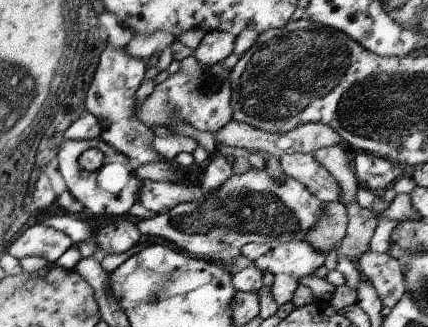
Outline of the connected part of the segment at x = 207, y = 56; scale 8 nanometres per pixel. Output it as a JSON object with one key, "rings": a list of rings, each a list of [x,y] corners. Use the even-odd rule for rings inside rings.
{"rings":[[[214,30],[205,34],[201,39],[199,47],[195,49],[194,56],[199,65],[203,67],[213,67],[217,63],[222,63],[233,53],[235,39],[231,33]]]}

